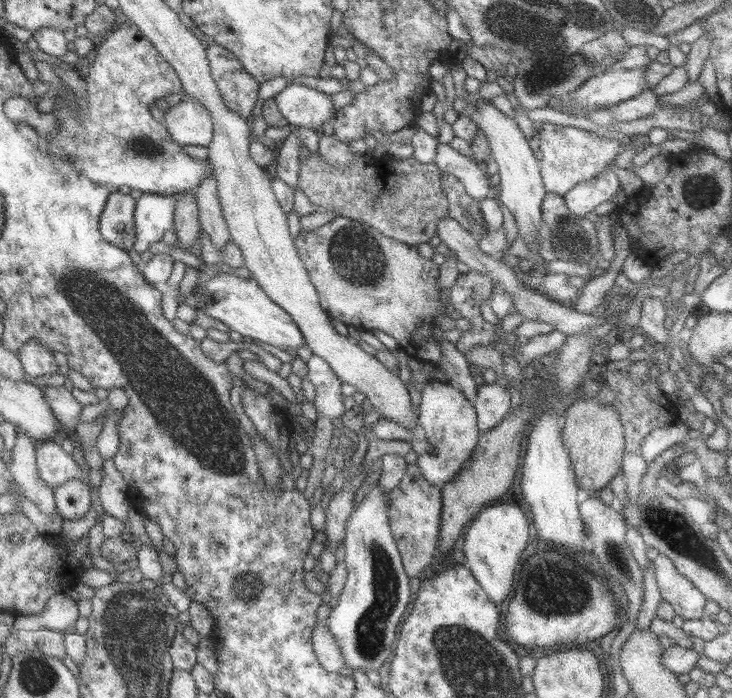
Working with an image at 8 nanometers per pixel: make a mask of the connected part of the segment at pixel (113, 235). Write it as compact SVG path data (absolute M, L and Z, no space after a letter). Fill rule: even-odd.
M111 191L99 213L99 234L105 242L123 250L133 248L135 200L129 194Z

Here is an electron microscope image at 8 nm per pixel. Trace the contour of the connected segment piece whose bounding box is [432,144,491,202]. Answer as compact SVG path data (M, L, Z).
M438 144L432 162L442 174L455 176L461 182L465 194L473 201L485 199L491 184L483 173L483 168L469 157L461 155L449 145Z

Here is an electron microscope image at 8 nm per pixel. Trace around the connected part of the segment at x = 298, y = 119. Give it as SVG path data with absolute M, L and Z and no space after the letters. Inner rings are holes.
M297 83L285 85L273 100L279 114L293 126L320 132L323 122L332 122L335 108L331 96Z

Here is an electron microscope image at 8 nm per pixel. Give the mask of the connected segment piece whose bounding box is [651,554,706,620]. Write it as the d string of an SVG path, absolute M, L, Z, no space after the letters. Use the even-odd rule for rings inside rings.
M656 554L651 566L660 597L671 605L674 616L683 620L697 620L704 616L704 596L675 570L669 558Z

